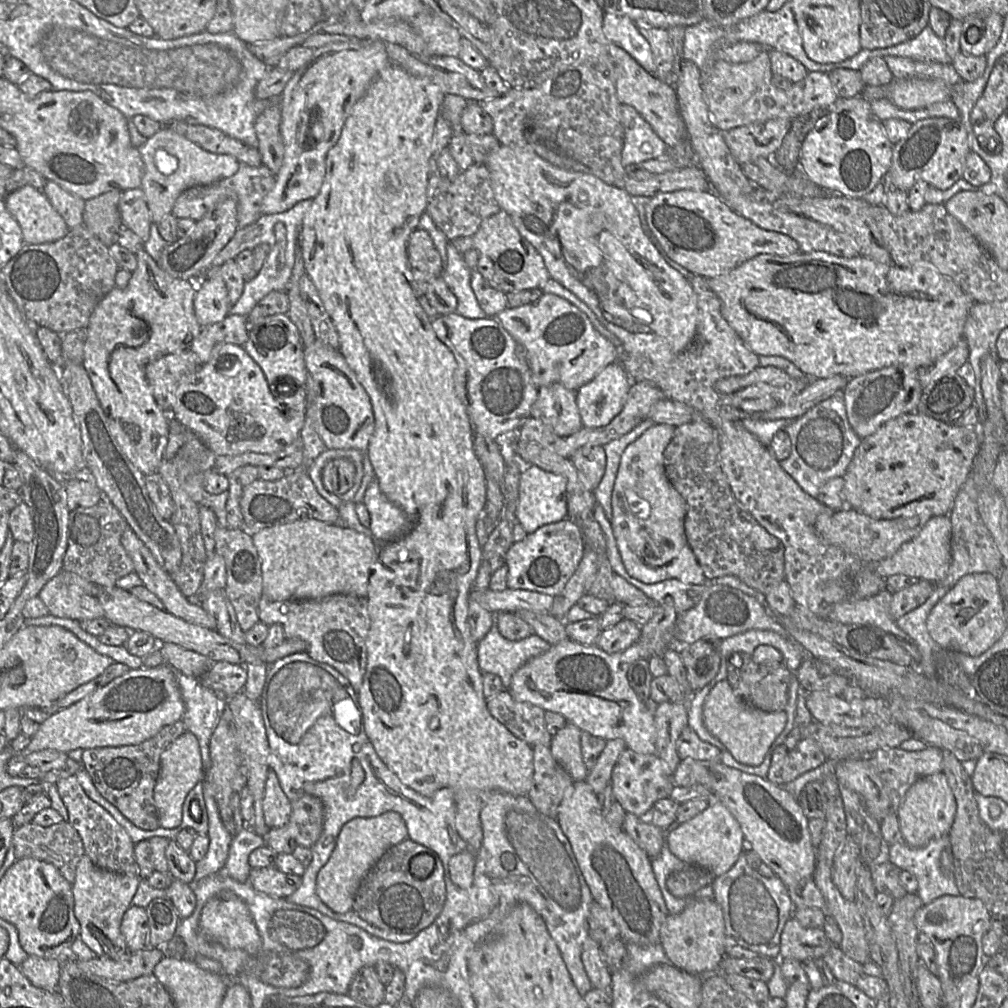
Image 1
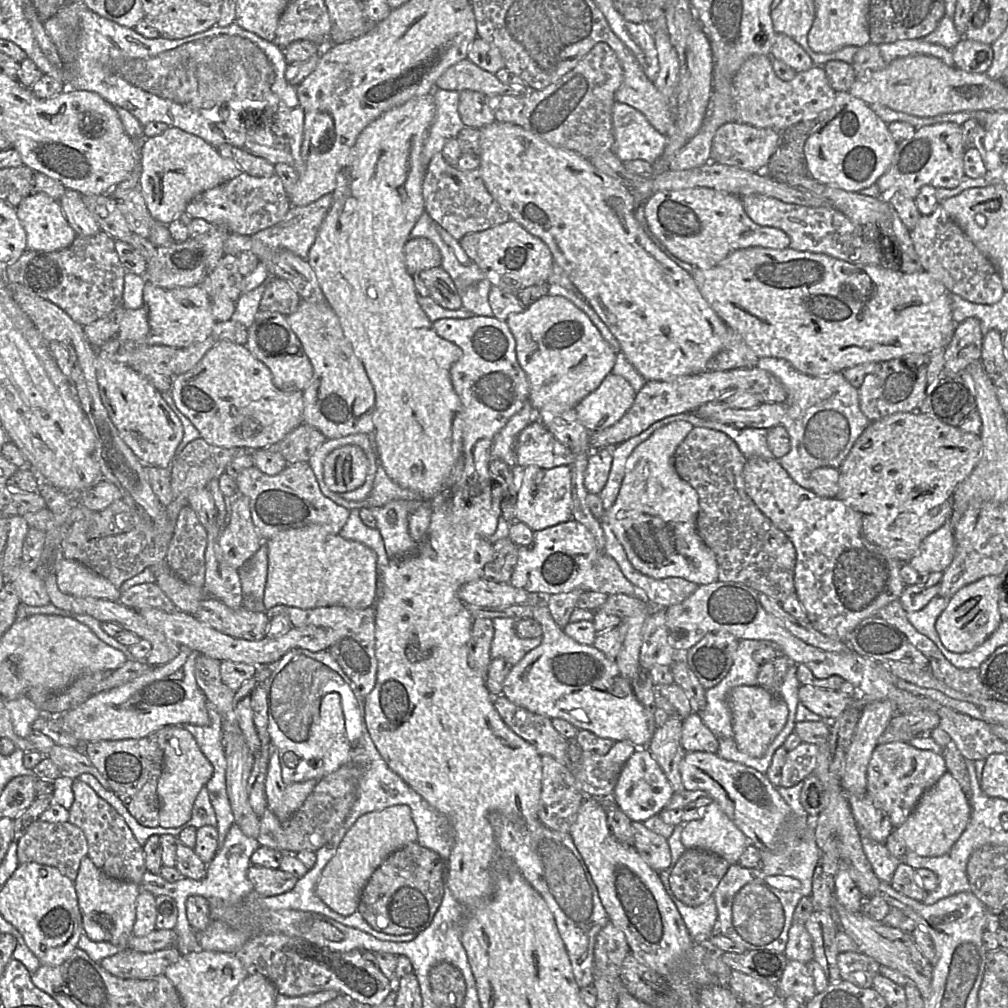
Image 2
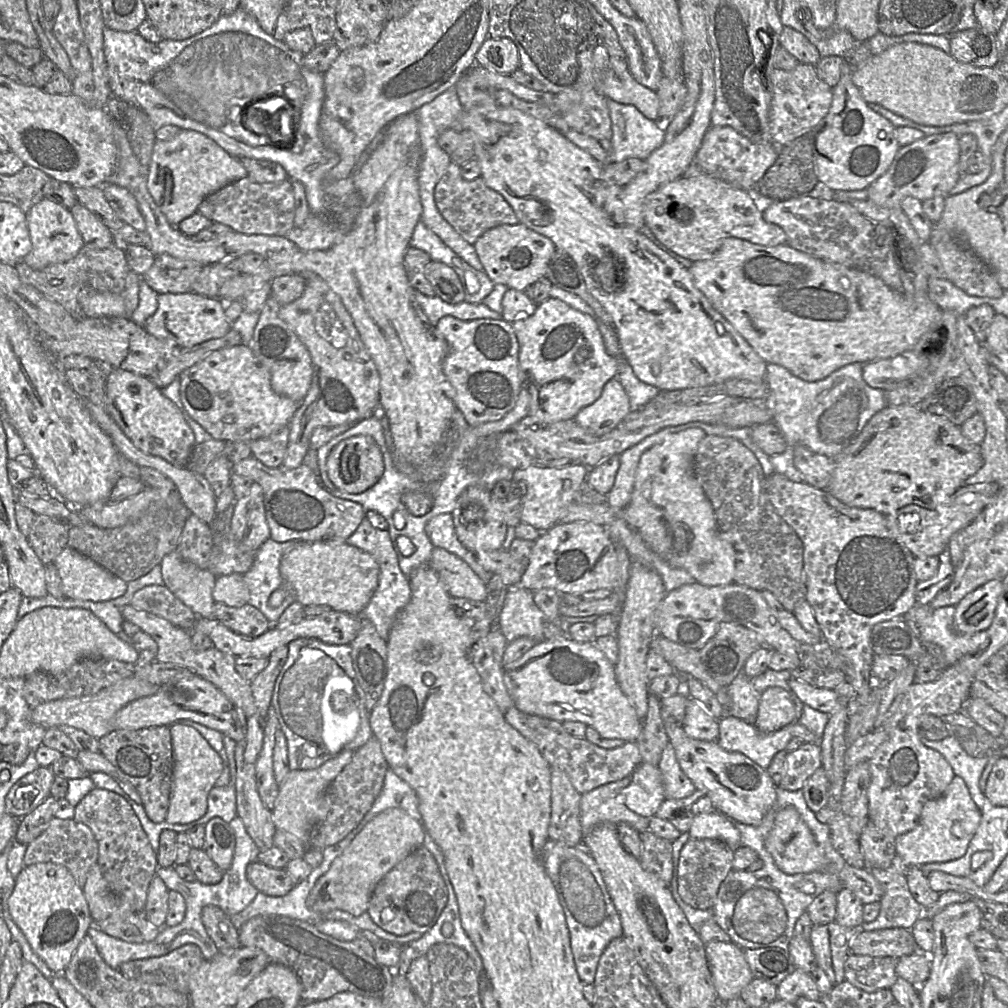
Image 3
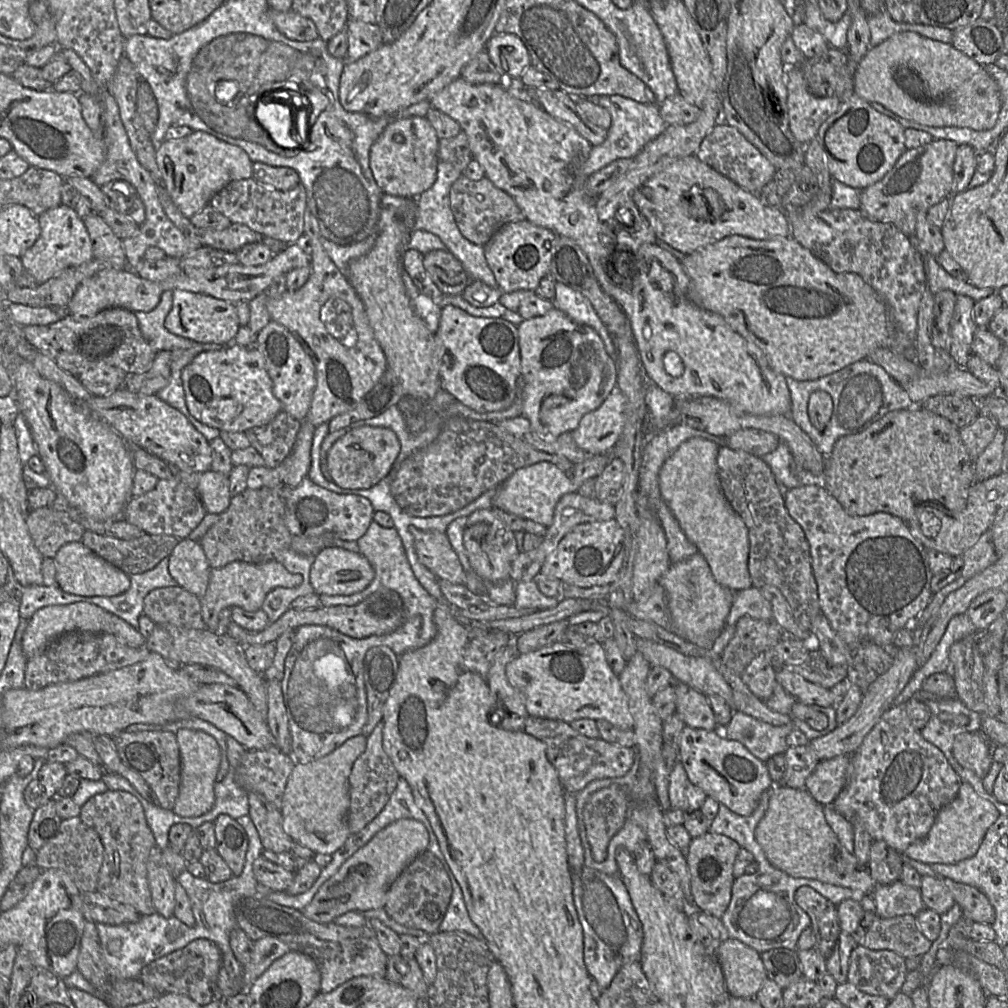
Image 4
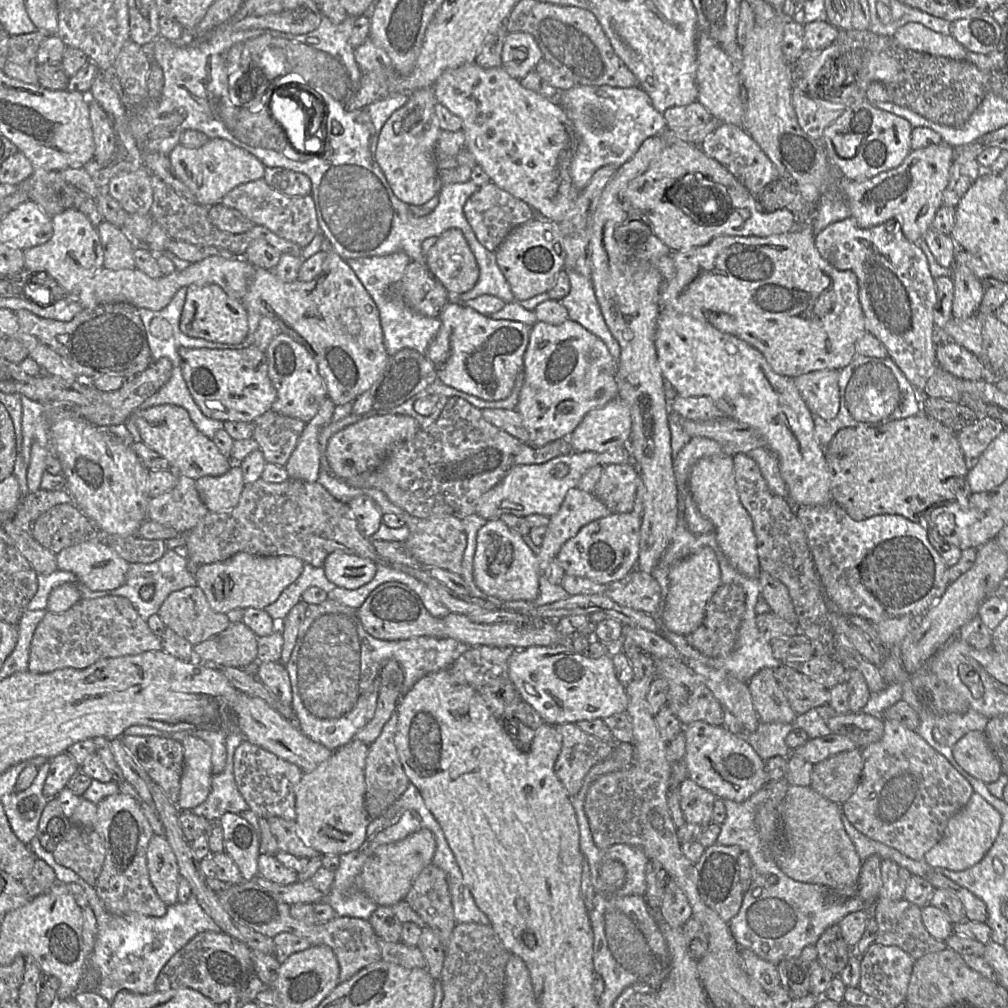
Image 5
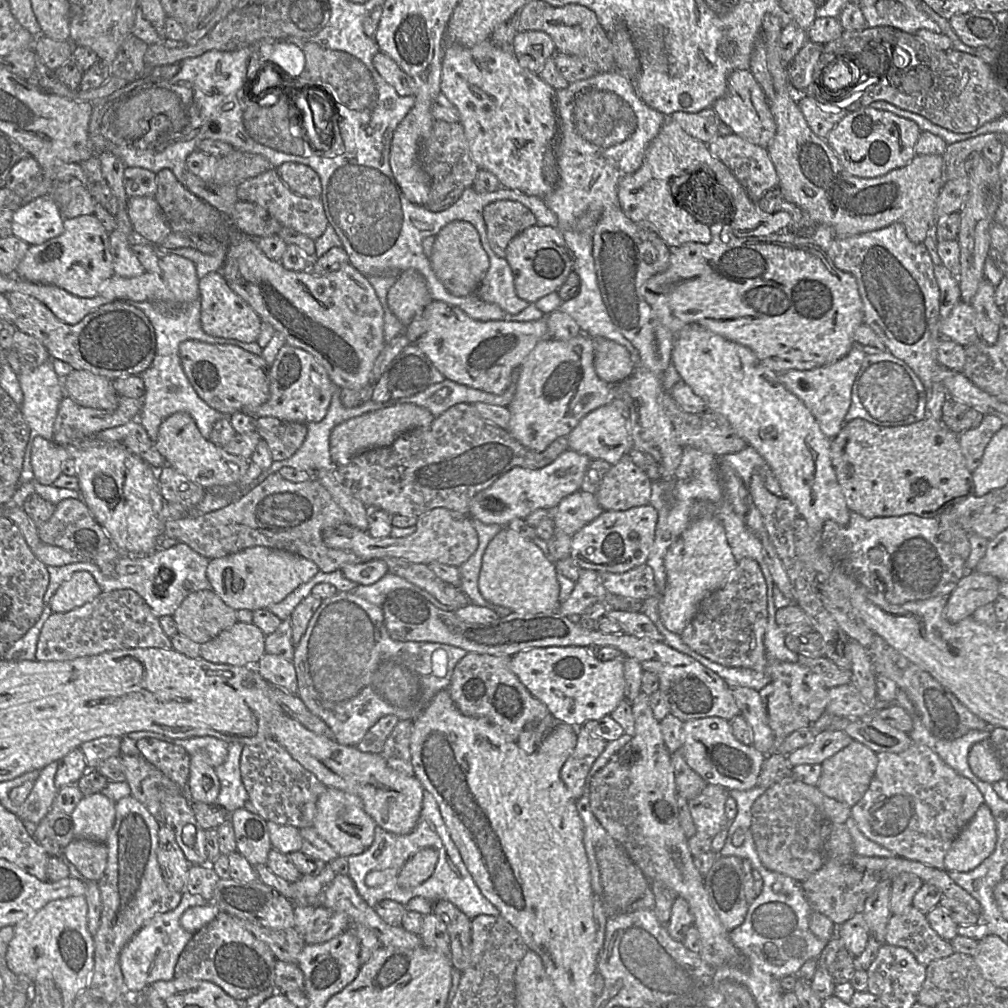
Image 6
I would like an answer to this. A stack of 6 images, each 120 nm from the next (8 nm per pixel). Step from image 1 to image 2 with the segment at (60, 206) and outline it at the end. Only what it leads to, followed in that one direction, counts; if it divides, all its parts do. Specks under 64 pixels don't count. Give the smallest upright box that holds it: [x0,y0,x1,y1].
[59,189,102,237]

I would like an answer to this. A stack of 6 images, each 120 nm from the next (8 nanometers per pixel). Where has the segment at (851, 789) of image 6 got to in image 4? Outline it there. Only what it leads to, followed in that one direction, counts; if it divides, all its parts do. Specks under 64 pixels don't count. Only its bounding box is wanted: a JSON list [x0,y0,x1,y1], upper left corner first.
[805,755,851,805]

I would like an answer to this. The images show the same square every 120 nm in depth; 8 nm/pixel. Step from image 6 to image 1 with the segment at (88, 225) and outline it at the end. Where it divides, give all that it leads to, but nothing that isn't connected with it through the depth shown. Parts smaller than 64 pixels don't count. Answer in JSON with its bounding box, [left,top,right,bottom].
[4,186,70,244]

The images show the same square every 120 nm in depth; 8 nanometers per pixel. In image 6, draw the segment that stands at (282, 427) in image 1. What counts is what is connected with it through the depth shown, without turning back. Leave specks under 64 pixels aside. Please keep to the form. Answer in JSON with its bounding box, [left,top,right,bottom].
[179,340,270,415]

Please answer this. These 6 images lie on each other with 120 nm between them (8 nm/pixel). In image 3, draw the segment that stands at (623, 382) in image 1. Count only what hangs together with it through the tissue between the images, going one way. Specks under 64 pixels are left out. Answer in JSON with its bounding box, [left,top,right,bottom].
[574,378,631,436]

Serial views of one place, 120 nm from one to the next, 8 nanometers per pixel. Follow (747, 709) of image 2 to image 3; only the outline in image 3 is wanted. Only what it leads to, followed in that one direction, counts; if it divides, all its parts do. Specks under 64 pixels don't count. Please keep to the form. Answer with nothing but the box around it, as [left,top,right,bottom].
[754,687,795,732]

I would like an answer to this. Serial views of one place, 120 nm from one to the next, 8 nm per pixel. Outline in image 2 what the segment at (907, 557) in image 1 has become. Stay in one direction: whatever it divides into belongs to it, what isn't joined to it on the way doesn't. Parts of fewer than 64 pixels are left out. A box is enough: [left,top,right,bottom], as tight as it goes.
[908,520,954,572]

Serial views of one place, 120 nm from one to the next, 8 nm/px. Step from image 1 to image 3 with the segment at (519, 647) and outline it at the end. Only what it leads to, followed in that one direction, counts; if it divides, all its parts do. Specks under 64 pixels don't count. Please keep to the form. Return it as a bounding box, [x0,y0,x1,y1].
[498,587,552,643]

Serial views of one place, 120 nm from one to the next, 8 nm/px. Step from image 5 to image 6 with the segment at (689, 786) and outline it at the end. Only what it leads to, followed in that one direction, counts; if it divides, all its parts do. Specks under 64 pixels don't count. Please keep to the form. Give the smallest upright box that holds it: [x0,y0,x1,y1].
[688,784,728,838]

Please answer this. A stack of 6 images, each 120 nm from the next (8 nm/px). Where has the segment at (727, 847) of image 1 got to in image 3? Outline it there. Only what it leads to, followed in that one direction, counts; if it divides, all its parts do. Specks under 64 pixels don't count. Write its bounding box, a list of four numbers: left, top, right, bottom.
[687,810,741,851]

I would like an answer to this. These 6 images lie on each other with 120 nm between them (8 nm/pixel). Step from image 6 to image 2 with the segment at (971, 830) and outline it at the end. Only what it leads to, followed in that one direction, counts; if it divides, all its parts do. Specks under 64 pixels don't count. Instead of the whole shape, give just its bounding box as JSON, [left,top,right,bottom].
[893,773,971,857]

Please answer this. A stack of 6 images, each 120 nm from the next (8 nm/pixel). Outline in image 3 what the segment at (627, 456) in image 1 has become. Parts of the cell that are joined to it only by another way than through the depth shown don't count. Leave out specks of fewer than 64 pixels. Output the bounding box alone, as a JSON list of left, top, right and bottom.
[559,428,735,586]

